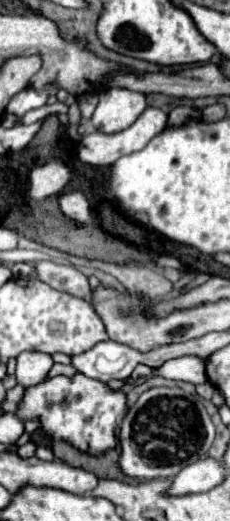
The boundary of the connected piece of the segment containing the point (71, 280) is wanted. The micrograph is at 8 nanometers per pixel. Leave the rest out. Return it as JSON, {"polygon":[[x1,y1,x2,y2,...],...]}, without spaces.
{"polygon":[[38,261,38,279,50,283,58,291,66,291,76,297,90,299,90,285,84,273,72,265,56,265,52,261]]}

